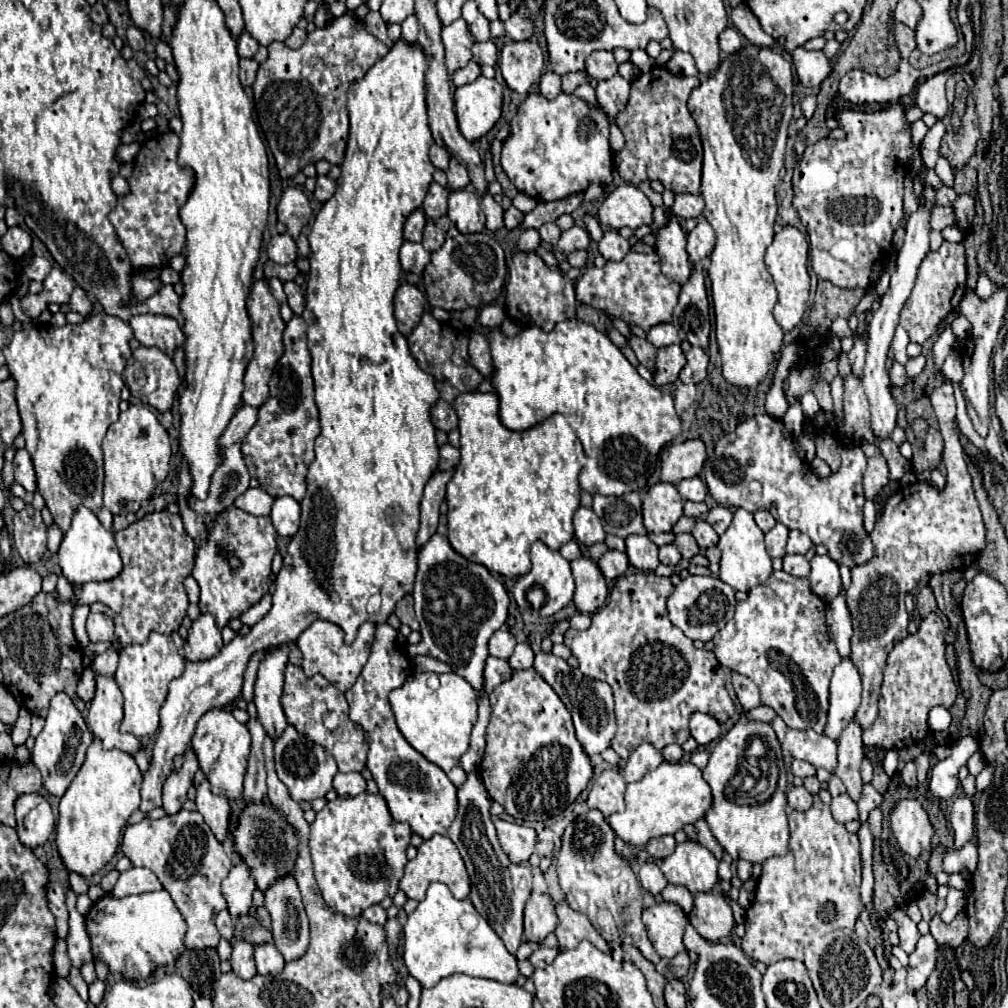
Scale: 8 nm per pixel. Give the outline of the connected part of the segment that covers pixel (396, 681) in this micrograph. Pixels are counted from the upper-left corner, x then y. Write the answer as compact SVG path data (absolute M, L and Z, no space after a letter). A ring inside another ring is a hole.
M388 623L378 625L376 641L372 643L368 663L364 665L352 689L346 691L346 699L350 705L350 719L362 725L368 733L368 769L378 785L378 793L386 799L392 819L410 825L410 831L420 835L422 839L430 839L434 833L446 835L458 811L458 797L456 787L446 777L446 773L438 765L430 763L424 755L420 755L396 727L388 703L388 693L400 687L404 679L412 673L408 657L396 647L396 633L398 631Z

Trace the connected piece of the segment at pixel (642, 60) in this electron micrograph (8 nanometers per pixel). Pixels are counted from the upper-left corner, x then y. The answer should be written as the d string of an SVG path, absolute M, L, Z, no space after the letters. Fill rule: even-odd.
M636 49L630 53L630 61L644 73L644 71L650 71L652 65L654 65L654 59L648 57L648 53L644 49Z

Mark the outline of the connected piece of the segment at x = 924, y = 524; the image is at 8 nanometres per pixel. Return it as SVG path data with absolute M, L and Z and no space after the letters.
M946 381L944 385L936 387L930 395L930 401L944 437L942 461L948 471L946 487L944 491L936 491L928 483L914 483L912 487L900 489L886 501L882 513L876 515L876 525L872 531L876 553L868 563L852 569L852 583L846 591L846 603L854 625L852 659L858 665L864 683L862 703L854 717L862 729L868 729L876 721L886 657L892 647L908 635L908 615L904 607L906 593L930 573L950 569L964 571L986 547L986 531L972 487L972 475L968 471L958 435L954 433L956 401L952 383Z

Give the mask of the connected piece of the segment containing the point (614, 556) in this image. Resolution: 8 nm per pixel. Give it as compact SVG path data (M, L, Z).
M606 551L598 559L598 567L606 579L616 579L626 573L628 557L626 557L626 553L620 553L620 551Z

